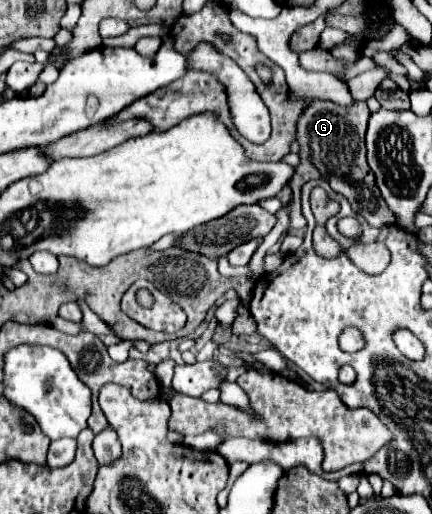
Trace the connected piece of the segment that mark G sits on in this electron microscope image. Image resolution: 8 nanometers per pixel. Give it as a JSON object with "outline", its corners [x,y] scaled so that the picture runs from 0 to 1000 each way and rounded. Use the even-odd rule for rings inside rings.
{"outline":[[[725,191],[711,198],[701,222],[688,233],[688,276],[692,276],[692,307],[697,315],[683,323],[683,342],[674,342],[669,362],[678,370],[678,393],[639,412],[641,432],[632,446],[611,459],[593,490],[586,494],[574,518],[593,541],[613,533],[611,500],[623,486],[644,471],[655,451],[671,446],[706,444],[706,424],[697,416],[697,362],[720,346],[752,346],[762,350],[766,366],[785,377],[794,377],[808,397],[817,401],[822,416],[836,416],[859,440],[900,440],[914,432],[914,420],[905,420],[905,409],[896,405],[873,358],[868,342],[850,319],[850,292],[845,292],[845,253],[854,233],[854,210],[845,198],[817,198],[808,206],[775,202],[766,195],[738,195]],[[836,315],[836,323],[826,323]],[[688,424],[688,432],[678,428]]]}

